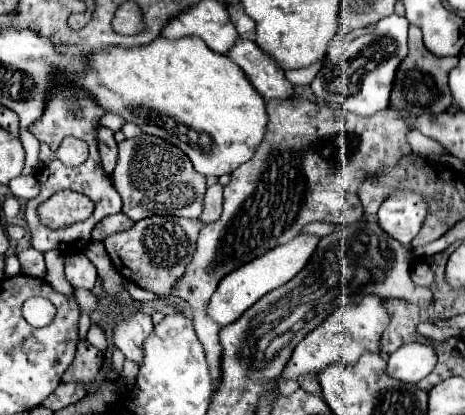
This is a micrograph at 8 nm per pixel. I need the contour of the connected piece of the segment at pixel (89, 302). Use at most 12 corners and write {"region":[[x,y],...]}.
{"region":[[75,288],[73,294],[83,310],[97,306],[89,290]]}

